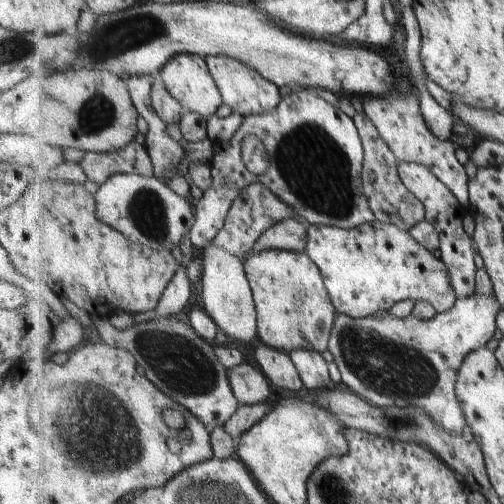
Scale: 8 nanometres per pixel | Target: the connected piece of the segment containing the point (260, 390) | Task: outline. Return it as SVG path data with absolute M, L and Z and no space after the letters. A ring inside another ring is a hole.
M244 360L229 370L229 380L235 396L243 404L261 404L271 396L271 384L261 369Z

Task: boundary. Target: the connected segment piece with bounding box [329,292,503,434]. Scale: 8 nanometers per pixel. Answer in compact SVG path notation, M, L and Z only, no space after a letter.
M476 292L471 298L458 298L455 308L451 308L449 312L438 313L435 318L429 320L419 319L413 314L396 318L390 312L363 319L338 314L330 338L329 351L340 371L341 381L367 402L381 408L415 405L429 415L431 420L435 420L435 426L447 430L449 434L462 434L467 421L456 389L458 374L467 356L493 339L498 328L498 314L502 308L495 294L485 296Z

